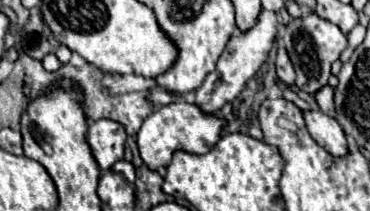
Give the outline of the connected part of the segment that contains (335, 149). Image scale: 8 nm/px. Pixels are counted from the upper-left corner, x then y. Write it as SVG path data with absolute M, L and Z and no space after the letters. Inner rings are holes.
M312 110L312 112L304 112L304 120L310 130L310 136L324 150L328 150L332 156L346 156L348 154L346 136L334 118L322 114L320 110Z

